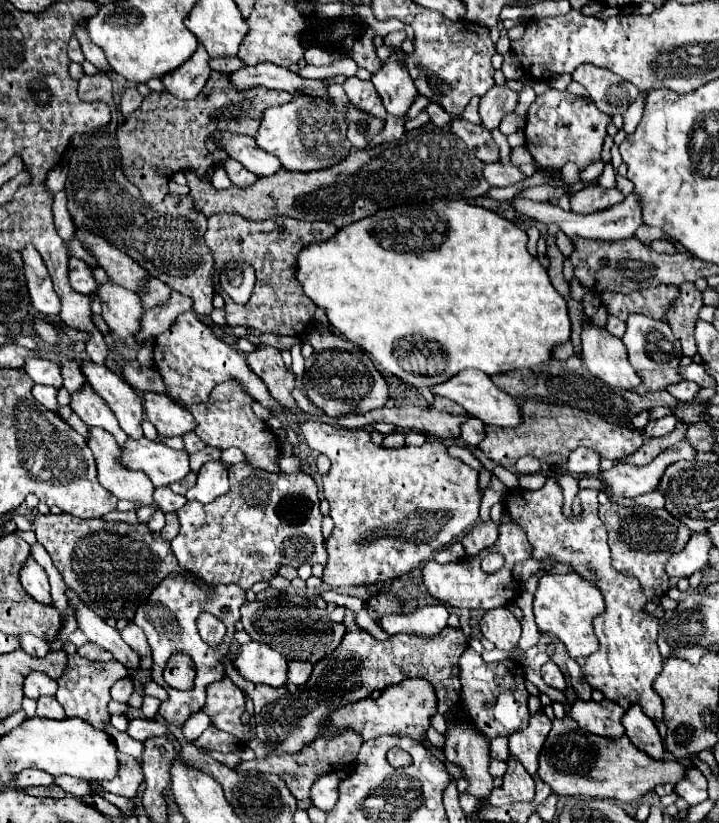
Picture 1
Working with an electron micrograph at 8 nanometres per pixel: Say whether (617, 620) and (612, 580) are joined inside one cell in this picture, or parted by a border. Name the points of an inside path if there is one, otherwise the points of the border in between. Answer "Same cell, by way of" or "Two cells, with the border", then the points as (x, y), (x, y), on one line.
Same cell, by way of (614, 619)

